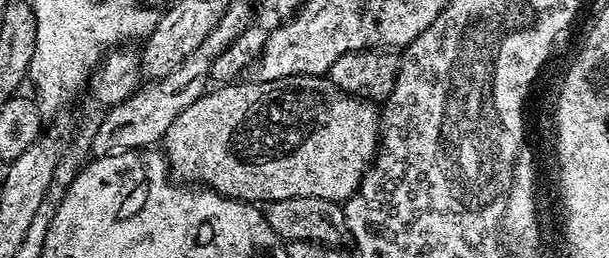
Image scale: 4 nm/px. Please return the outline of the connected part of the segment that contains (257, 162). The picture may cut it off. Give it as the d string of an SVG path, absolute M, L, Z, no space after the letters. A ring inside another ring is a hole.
M293 75L276 81L230 81L218 88L207 90L206 94L200 96L172 125L168 125L168 133L164 140L164 154L170 170L179 180L190 185L201 185L218 195L229 199L238 199L241 203L252 203L265 205L272 201L284 201L292 197L324 197L335 201L345 201L353 195L366 171L374 162L374 156L378 153L378 141L380 138L380 111L369 99L360 99L356 95L348 94L344 89L338 87L326 75Z

